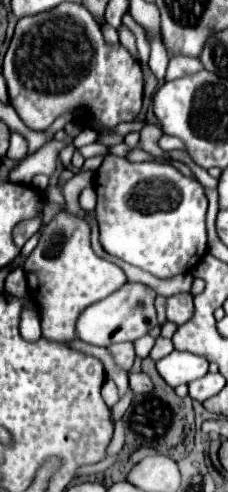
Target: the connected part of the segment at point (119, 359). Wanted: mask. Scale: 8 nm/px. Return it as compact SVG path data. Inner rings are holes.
M122 342L122 344L112 344L108 346L108 350L114 354L114 360L120 368L130 370L134 364L134 344L132 342Z

